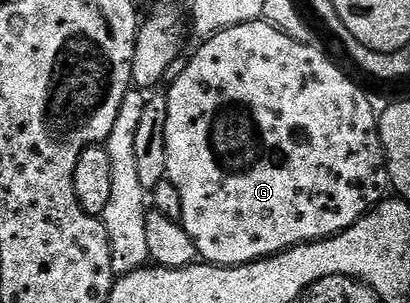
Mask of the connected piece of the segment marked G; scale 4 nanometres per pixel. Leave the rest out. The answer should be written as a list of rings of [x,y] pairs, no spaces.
[[[263,18],[222,29],[207,37],[201,44],[204,45],[190,56],[186,70],[182,70],[182,78],[171,81],[169,88],[172,89],[167,89],[166,92],[166,178],[182,198],[180,223],[186,234],[190,234],[201,261],[234,268],[238,264],[252,264],[256,260],[276,256],[290,248],[297,248],[300,244],[328,240],[354,226],[354,222],[358,222],[369,210],[385,200],[390,192],[390,181],[388,161],[384,158],[380,137],[378,108],[372,105],[371,98],[319,46],[295,41]]]

